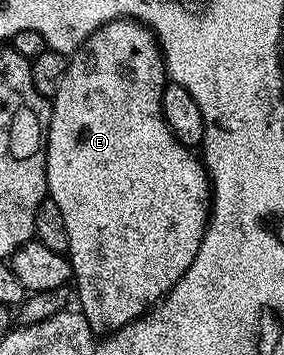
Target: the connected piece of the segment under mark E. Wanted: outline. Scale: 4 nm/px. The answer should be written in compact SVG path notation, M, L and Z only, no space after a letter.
M117 18L114 22L105 22L83 46L69 55L64 81L60 84L60 92L52 100L50 108L50 131L46 133L46 189L48 196L56 200L60 213L64 216L64 224L68 227L68 244L70 249L70 269L73 285L78 285L76 302L80 312L88 320L95 335L102 336L124 328L143 314L154 309L188 272L192 260L196 260L196 252L200 252L200 244L204 240L206 221L210 219L210 179L206 177L206 168L201 157L191 147L180 144L176 136L168 128L162 115L162 90L168 81L166 64L162 60L162 52L158 49L158 40L148 26L128 18Z

